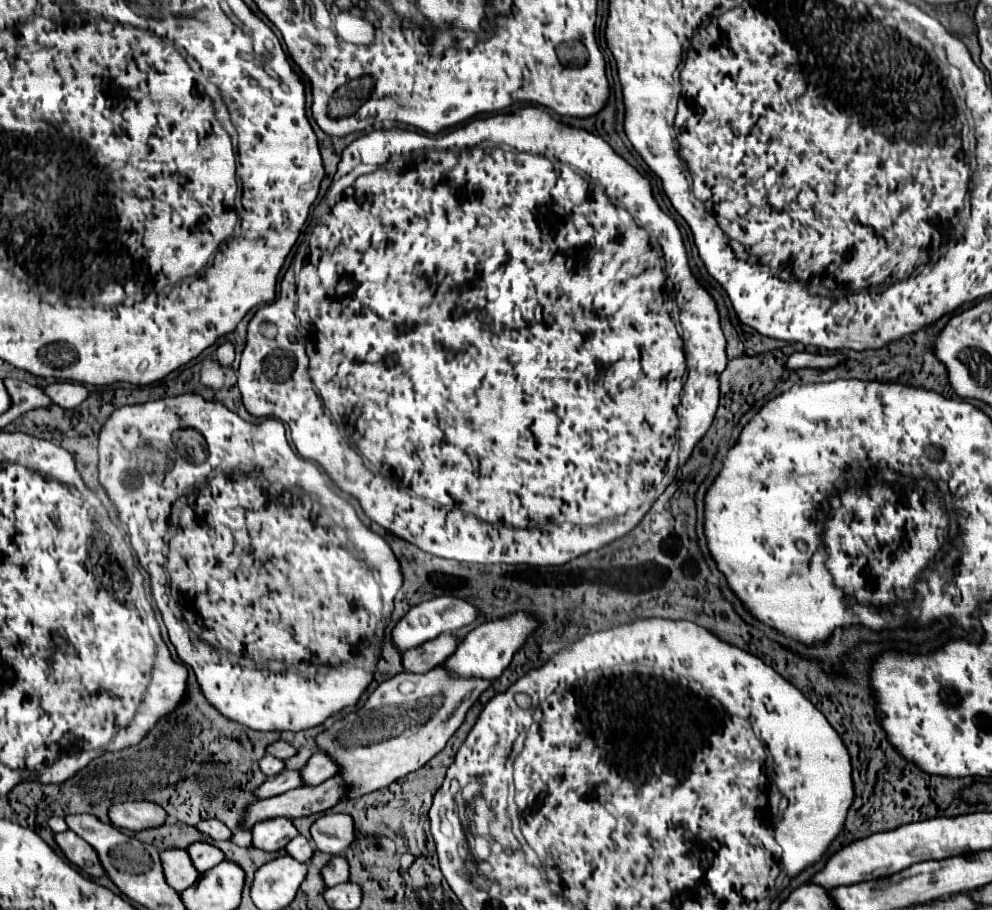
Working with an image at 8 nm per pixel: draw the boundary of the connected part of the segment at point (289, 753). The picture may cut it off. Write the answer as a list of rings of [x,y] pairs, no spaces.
[[[275,741],[273,745],[269,745],[267,747],[267,753],[271,753],[271,755],[275,755],[275,757],[279,757],[279,759],[289,759],[289,757],[293,757],[293,755],[297,755],[297,749],[291,745],[291,743],[285,743],[285,741]]]

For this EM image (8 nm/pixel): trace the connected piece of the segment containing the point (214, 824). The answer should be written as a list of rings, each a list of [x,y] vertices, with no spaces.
[[[201,821],[199,825],[197,825],[197,829],[201,829],[205,835],[209,835],[209,837],[213,837],[213,839],[217,839],[217,841],[221,841],[221,839],[231,839],[231,829],[225,825],[225,823],[221,823],[221,821]]]

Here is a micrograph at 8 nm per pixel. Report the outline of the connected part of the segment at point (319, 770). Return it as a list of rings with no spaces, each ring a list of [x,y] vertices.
[[[315,753],[307,767],[301,771],[303,779],[305,779],[305,785],[319,785],[323,781],[327,781],[329,777],[335,777],[337,775],[337,769],[335,767],[335,759],[323,755],[323,753]]]

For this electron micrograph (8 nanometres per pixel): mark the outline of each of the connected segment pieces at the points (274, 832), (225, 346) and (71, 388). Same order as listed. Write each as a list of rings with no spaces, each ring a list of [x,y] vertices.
[[[275,817],[265,819],[253,825],[253,847],[263,851],[281,851],[287,847],[287,843],[297,837],[299,831],[287,817]]]
[[[225,341],[219,345],[217,349],[217,359],[221,365],[231,365],[233,363],[233,357],[235,357],[235,349],[233,349],[233,343],[231,341]]]
[[[57,381],[45,387],[45,393],[53,399],[53,403],[65,407],[65,409],[73,409],[79,407],[87,397],[89,391],[85,385],[81,383],[71,383],[71,381]]]

